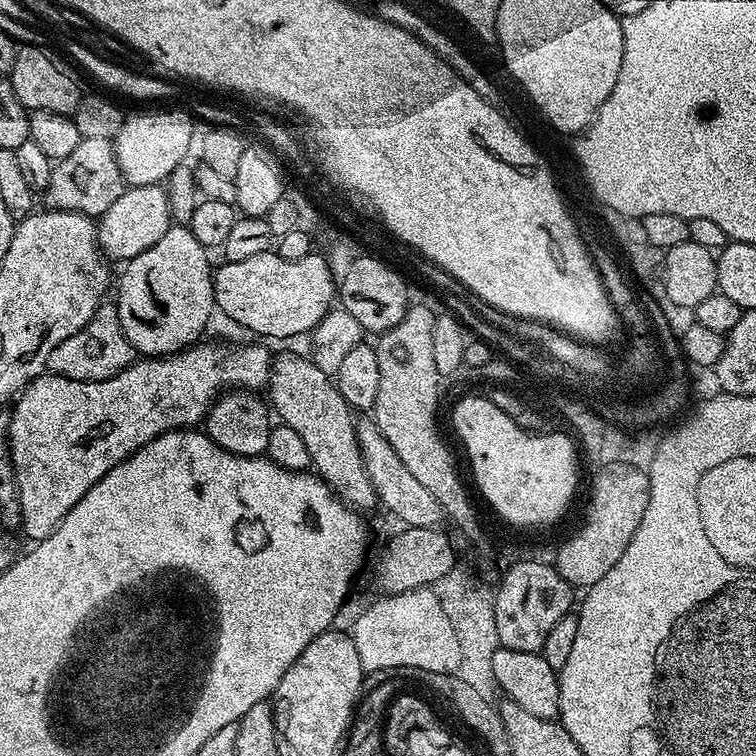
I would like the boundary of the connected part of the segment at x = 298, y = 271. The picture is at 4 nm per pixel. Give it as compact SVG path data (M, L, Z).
M269 250L243 262L221 263L212 278L216 307L256 336L284 340L287 336L311 333L338 296L337 277L332 277L332 268L326 261L320 254L287 260L279 252Z

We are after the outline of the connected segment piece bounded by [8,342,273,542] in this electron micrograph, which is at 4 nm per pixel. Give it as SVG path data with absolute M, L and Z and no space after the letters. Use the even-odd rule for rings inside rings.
M197 342L183 352L159 358L137 359L129 368L105 380L75 380L45 374L24 387L11 405L8 438L12 469L16 475L16 495L20 502L22 532L39 542L54 530L82 502L86 490L107 472L114 470L127 456L132 456L146 442L176 428L199 425L209 408L225 390L260 390L268 383L273 357L260 344L229 346L224 342Z

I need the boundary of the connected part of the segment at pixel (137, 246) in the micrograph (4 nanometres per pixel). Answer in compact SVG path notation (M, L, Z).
M160 184L125 187L122 198L98 218L96 242L100 251L109 261L127 262L134 259L142 250L150 250L166 230L173 227L167 191Z

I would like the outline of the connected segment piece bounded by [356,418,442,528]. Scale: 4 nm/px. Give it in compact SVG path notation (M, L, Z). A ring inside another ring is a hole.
M375 419L360 420L356 425L356 437L364 459L364 469L374 486L379 503L385 504L401 520L401 525L410 528L437 527L441 523L439 520L442 520L438 502L432 497L430 490L423 488L418 483L418 478L414 478L414 474L406 470L402 458L394 454L394 446L390 446L390 442L386 442L386 438L378 430Z

